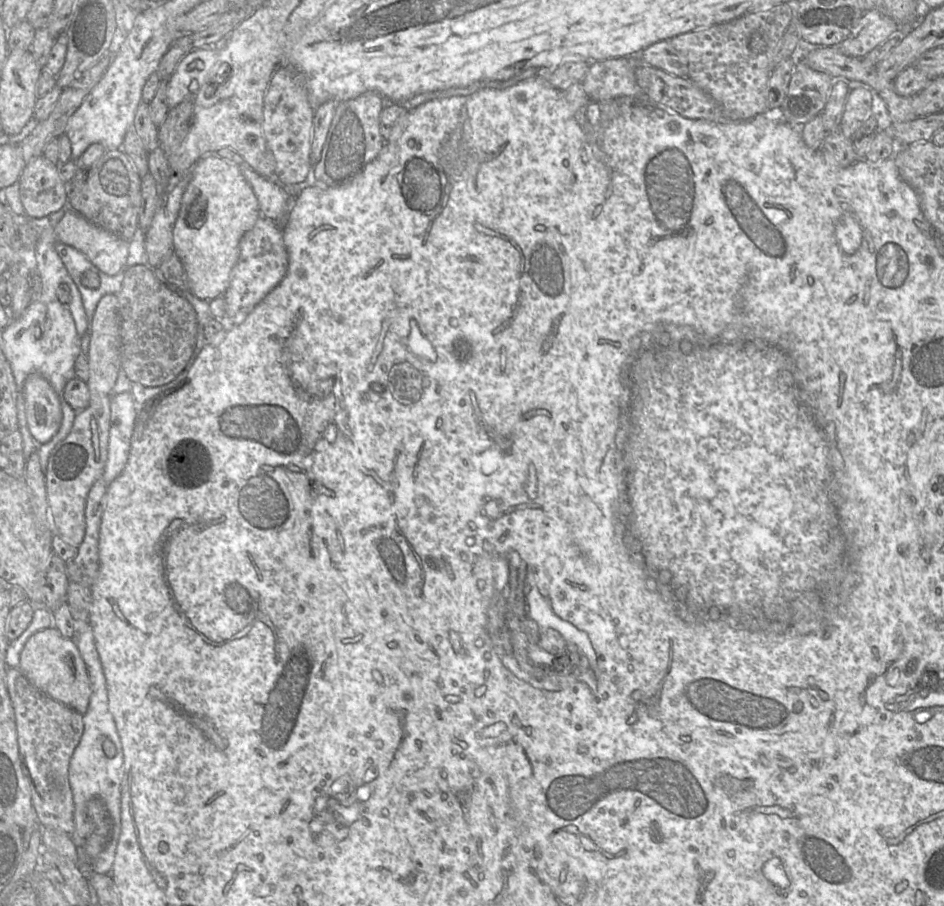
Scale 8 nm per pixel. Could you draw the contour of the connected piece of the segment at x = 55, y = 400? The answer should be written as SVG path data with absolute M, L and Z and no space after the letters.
M31 373L24 382L24 400L29 431L38 444L45 444L61 426L59 397L41 374Z

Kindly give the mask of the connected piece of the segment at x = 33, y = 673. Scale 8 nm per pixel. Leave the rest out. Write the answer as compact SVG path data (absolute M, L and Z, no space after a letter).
M55 627L34 633L24 645L19 669L39 691L83 715L91 697L91 682L75 640L63 637Z

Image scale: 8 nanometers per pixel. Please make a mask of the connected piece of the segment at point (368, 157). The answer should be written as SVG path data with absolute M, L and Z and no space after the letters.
M376 91L337 102L337 107L324 143L321 158L314 165L318 186L341 188L352 183L382 150L386 141L380 134L380 114L387 100Z

